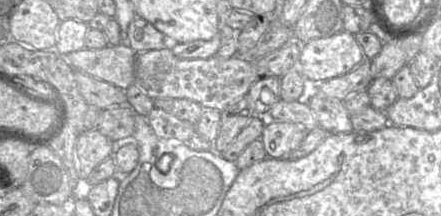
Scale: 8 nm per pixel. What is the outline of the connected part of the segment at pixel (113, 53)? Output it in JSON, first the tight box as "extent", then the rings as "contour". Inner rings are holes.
{"extent":[62,42,136,91],"contour":[[[121,42],[101,49],[83,48],[62,56],[74,70],[125,91],[134,83],[136,54],[127,42]]]}

